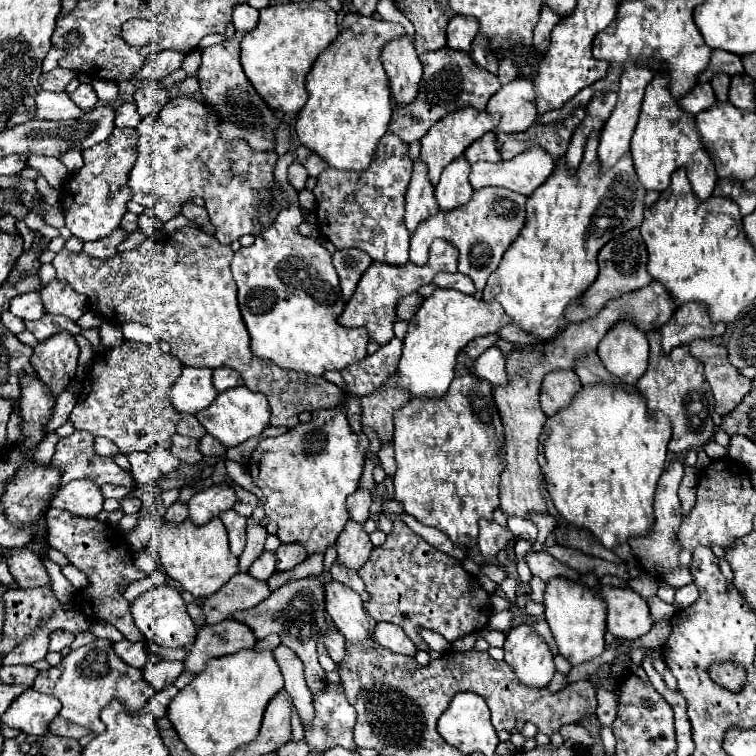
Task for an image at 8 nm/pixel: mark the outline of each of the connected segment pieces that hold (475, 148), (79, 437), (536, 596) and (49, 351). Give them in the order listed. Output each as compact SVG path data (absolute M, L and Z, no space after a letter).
M486 133L478 141L474 141L468 151L464 153L466 161L476 163L476 161L500 161L500 149L498 149L498 139L494 133Z
M74 431L70 437L56 445L56 453L50 461L54 469L60 471L60 486L72 479L88 479L96 485L112 483L132 487L132 475L118 467L112 457L100 457L92 447L94 437L86 431Z
M532 576L529 584L531 586L531 600L536 603L543 602L546 584L536 576Z
M58 333L34 347L32 365L54 397L64 393L72 383L78 367L78 355L80 349L70 333Z

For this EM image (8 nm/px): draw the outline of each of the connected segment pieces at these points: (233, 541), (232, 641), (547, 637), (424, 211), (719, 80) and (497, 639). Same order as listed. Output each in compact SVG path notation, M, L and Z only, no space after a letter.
M226 511L220 515L224 527L228 529L228 537L230 537L230 551L238 557L244 551L246 545L246 517L238 515L236 511Z
M226 619L218 625L204 625L198 629L196 641L184 659L184 671L198 675L212 657L232 655L242 649L252 649L254 645L256 637L250 633L250 627L236 619Z
M541 620L539 622L533 623L533 628L535 631L541 635L548 646L551 649L551 652L554 656L559 654L558 647L556 645L556 642L554 641L554 637L552 635L552 632L550 631L550 628L545 620Z
M414 161L414 173L406 191L406 213L404 213L404 223L408 233L414 235L416 227L436 213L438 213L438 203L434 197L434 187L426 177L426 167L420 161Z
M718 73L712 79L712 89L716 93L716 99L726 103L728 101L728 87L730 87L730 77L726 73Z
M484 629L482 633L478 633L478 637L486 639L490 647L502 647L504 639L506 639L506 635L502 631L488 631L488 629Z

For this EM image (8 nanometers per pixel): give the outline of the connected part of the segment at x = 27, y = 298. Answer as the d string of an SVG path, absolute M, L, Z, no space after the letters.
M38 291L16 295L10 303L10 313L20 319L40 319L44 315L44 305Z

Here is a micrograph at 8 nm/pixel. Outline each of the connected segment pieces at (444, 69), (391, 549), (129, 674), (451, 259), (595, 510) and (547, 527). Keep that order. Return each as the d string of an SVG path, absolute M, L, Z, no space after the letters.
M446 47L430 51L422 55L422 67L424 75L416 99L408 105L394 105L392 121L388 125L388 131L400 137L404 143L420 141L428 133L432 123L444 119L452 111L458 111L462 107L474 107L478 111L484 111L488 99L500 89L498 77L490 75L488 71L482 71L482 67L478 67L470 59L470 54L462 51L450 51L450 55Z
M400 519L394 521L394 529L386 537L386 543L372 549L370 559L358 569L358 575L370 593L370 601L364 603L366 613L374 621L400 625L420 649L424 649L422 637L418 635L422 627L432 629L454 643L464 635L482 631L492 615L490 597L478 579L466 573L458 559L426 543Z
M94 639L92 643L70 651L60 665L50 667L48 671L40 671L34 681L34 689L58 697L62 703L60 715L70 723L86 727L94 735L102 733L100 711L110 701L118 699L126 705L126 711L136 713L154 693L154 689L142 679L140 669L134 669L116 657L108 639Z
M438 239L438 241L432 243L430 251L432 251L432 261L426 263L424 267L416 267L412 263L406 263L406 265L400 265L400 267L392 267L392 265L386 265L386 263L372 263L366 269L366 275L362 275L352 299L346 303L346 309L344 309L342 317L338 319L338 323L344 325L344 327L364 327L364 329L368 329L370 341L374 341L378 345L386 345L394 337L392 327L396 323L398 301L402 297L418 291L422 285L432 283L436 273L456 271L458 251L454 251L454 247L450 247L450 243Z
M604 383L594 385L594 387L582 387L578 397L570 403L570 407L566 407L564 411L548 417L548 423L546 423L539 439L538 462L544 469L544 475L546 475L546 481L548 481L548 491L550 491L550 497L554 501L556 511L560 513L560 517L566 519L574 527L582 527L582 529L590 531L594 535L594 539L598 539L606 549L614 549L614 547L618 547L620 543L626 543L632 537L648 535L648 531L654 527L654 509L652 509L654 491L656 491L658 479L660 479L660 475L664 473L664 467L666 467L664 463L666 463L666 447L668 447L668 441L670 441L670 435L672 433L670 433L668 419L662 413L658 413L654 417L648 415L646 401L642 399L640 393L626 393L624 389L618 389L616 385L604 385Z
M536 512L530 513L530 520L538 527L538 535L531 549L534 552L539 552L543 549L543 543L546 537L549 535L550 531L555 528L556 520L549 513L541 514Z

